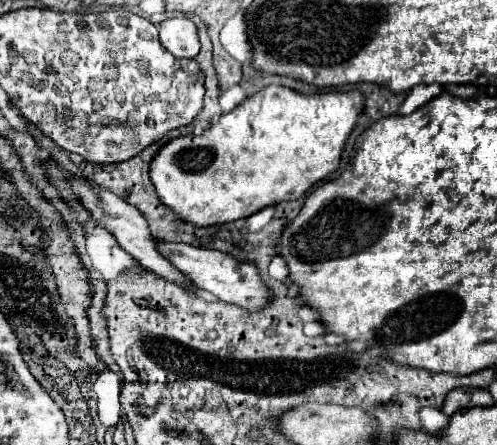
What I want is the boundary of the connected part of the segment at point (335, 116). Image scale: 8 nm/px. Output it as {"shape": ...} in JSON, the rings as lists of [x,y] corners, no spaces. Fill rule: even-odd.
{"shape":[[[266,86],[246,98],[232,112],[224,114],[222,120],[210,126],[204,134],[178,136],[170,140],[154,156],[150,164],[150,178],[162,204],[172,208],[180,220],[194,226],[212,226],[248,218],[270,204],[300,198],[318,180],[336,172],[344,144],[362,110],[364,94],[360,90],[300,94],[286,86]]]}

